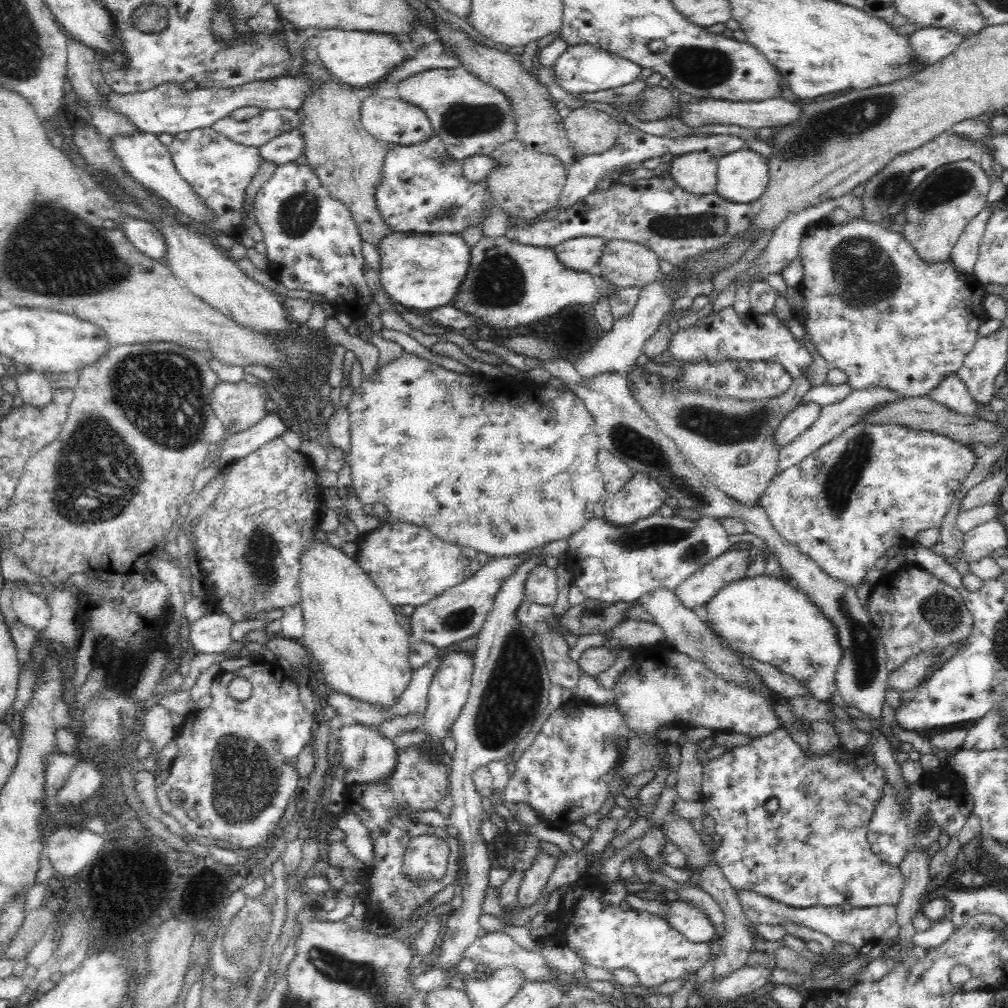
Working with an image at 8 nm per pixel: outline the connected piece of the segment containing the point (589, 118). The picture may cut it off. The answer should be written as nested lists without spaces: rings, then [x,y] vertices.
[[[592,108],[571,111],[563,123],[572,149],[581,156],[610,150],[615,145],[621,127],[607,113]]]

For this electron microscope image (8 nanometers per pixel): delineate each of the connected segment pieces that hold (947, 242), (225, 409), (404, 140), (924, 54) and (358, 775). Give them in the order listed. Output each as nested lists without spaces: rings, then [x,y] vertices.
[[[978,159],[952,161],[930,172],[914,188],[914,192],[908,195],[900,212],[905,217],[905,222],[900,224],[900,233],[922,262],[936,264],[951,260],[952,249],[966,225],[987,206],[987,194],[990,190],[988,177]]]
[[[246,380],[238,382],[238,384],[218,382],[212,388],[212,398],[210,398],[210,406],[217,420],[222,422],[225,431],[231,435],[243,432],[252,426],[256,426],[264,416],[267,416],[266,401],[262,397],[264,389],[258,384],[253,384]]]
[[[381,93],[372,94],[361,101],[360,120],[368,134],[385,143],[394,142],[398,146],[418,144],[433,134],[432,125],[420,107],[400,98],[386,99]]]
[[[926,26],[913,32],[910,36],[913,54],[917,62],[933,65],[946,58],[955,51],[955,48],[968,36],[953,29],[941,26]]]
[[[362,724],[341,726],[338,734],[338,757],[345,769],[345,781],[349,786],[357,784],[385,783],[395,771],[397,765],[396,746],[386,739],[374,727]]]

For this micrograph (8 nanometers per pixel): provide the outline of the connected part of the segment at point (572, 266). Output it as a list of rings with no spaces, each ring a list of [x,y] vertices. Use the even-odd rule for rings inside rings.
[[[579,236],[565,240],[552,249],[564,267],[576,272],[598,275],[598,258],[602,256],[604,244],[604,239],[598,237]]]

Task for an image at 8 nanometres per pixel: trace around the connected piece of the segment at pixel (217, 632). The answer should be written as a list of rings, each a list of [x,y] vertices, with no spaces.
[[[216,610],[207,611],[190,625],[188,642],[194,652],[228,655],[230,630],[234,622]]]

